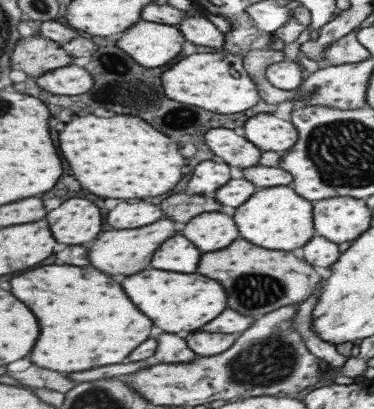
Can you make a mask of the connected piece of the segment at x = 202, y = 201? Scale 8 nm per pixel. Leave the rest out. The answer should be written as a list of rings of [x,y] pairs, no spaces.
[[[174,194],[162,204],[162,210],[166,210],[168,218],[178,222],[190,222],[192,218],[204,212],[220,212],[222,208],[224,206],[216,198],[190,196],[190,194]]]

